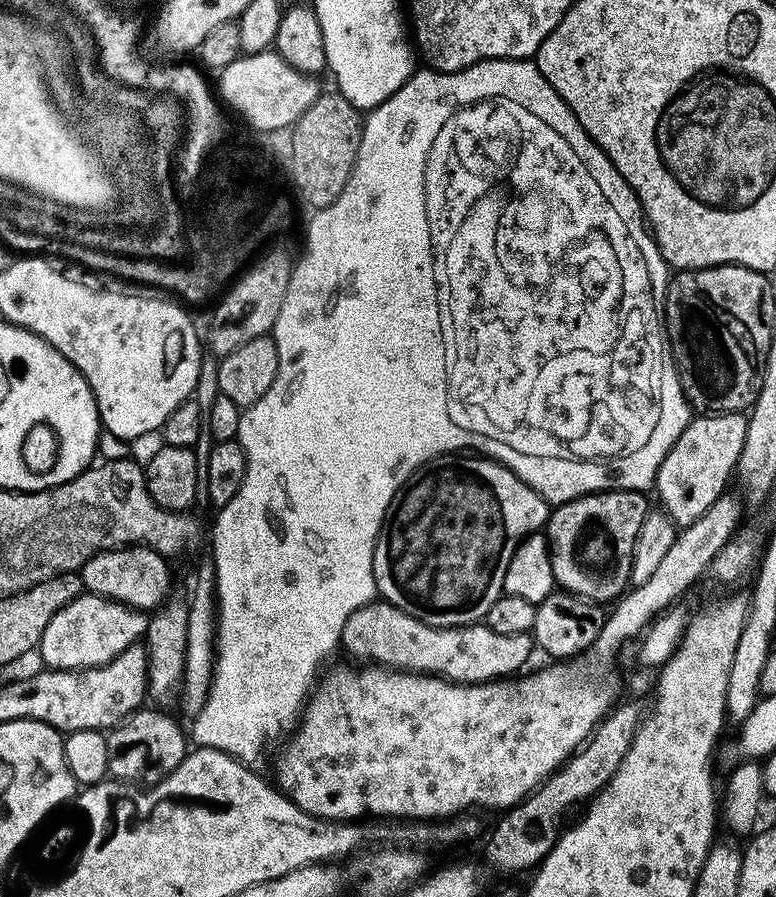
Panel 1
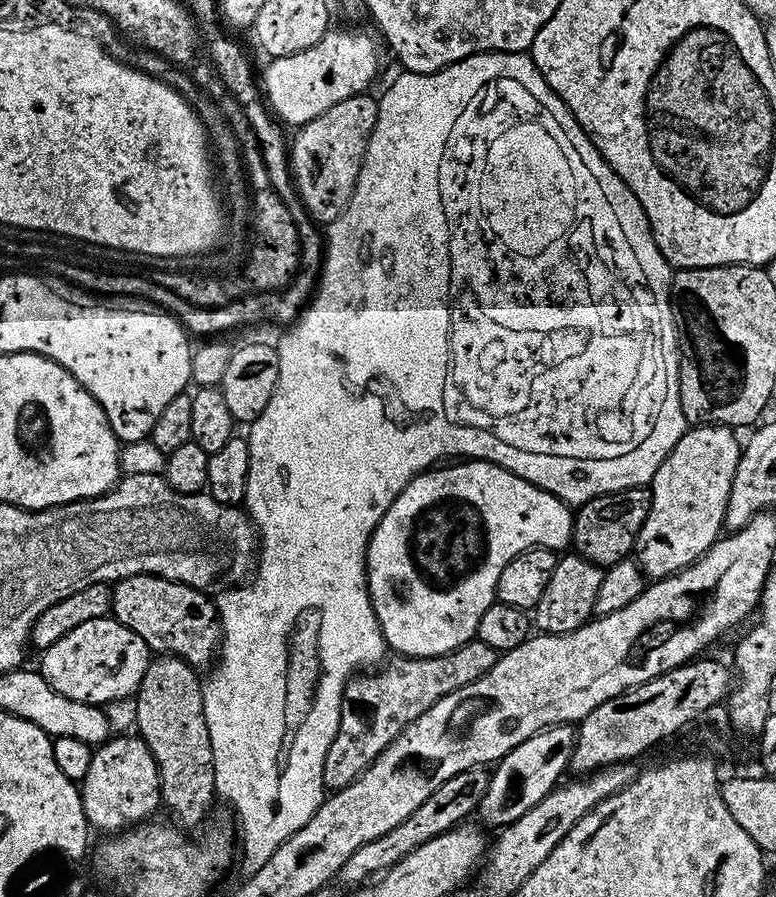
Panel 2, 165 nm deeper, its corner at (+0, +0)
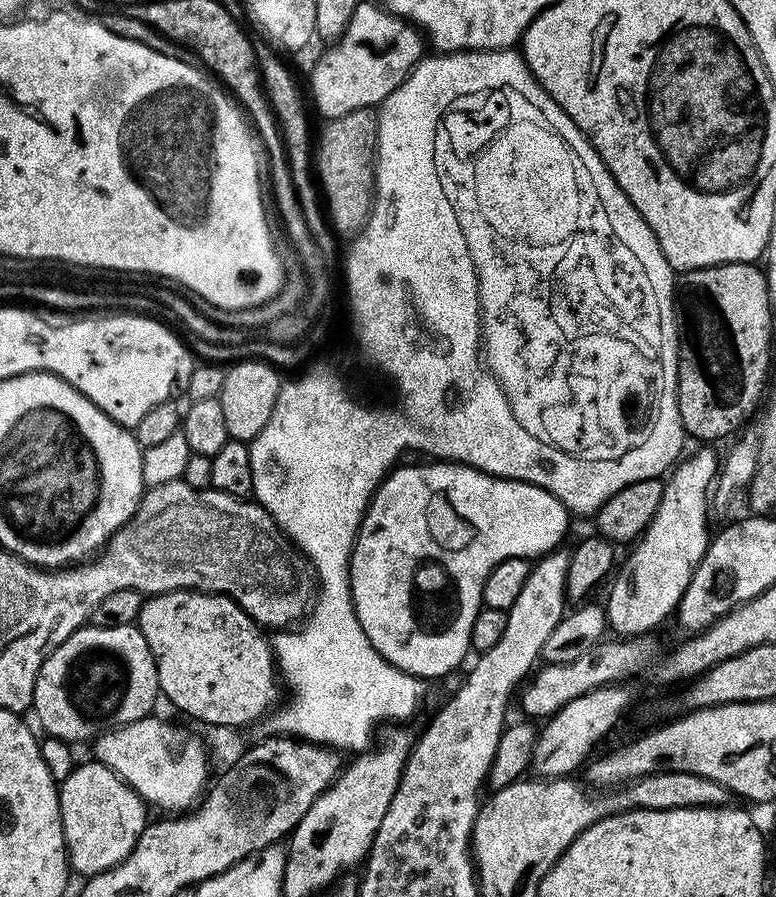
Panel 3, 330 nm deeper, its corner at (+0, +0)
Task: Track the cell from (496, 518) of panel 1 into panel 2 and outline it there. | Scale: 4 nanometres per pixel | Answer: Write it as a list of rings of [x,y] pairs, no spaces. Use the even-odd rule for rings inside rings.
[[[471,458],[465,459],[463,462],[452,462],[449,468],[440,468],[444,466],[436,466],[427,472],[421,472],[420,475],[415,476],[412,481],[409,482],[394,498],[394,502],[390,506],[390,510],[386,510],[386,514],[376,524],[376,529],[372,532],[372,537],[368,543],[368,555],[366,557],[366,571],[368,573],[368,597],[372,599],[372,605],[374,606],[374,614],[378,618],[380,623],[380,629],[384,635],[384,643],[389,649],[393,648],[393,653],[402,656],[441,656],[447,652],[452,652],[458,646],[462,646],[468,640],[473,639],[478,630],[478,622],[482,618],[482,614],[486,614],[486,610],[494,603],[496,597],[496,587],[498,586],[498,580],[502,575],[502,570],[506,569],[507,563],[515,558],[516,555],[520,555],[523,552],[530,551],[532,548],[549,548],[553,550],[564,550],[572,543],[572,521],[574,519],[574,512],[569,505],[560,500],[554,494],[550,494],[547,488],[539,488],[534,486],[530,482],[526,482],[522,478],[518,478],[518,474],[514,474],[510,470],[506,470],[500,464],[492,464],[489,460],[474,460]]]

